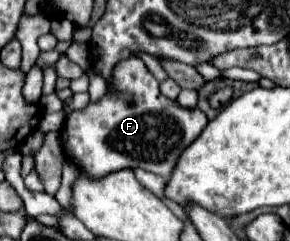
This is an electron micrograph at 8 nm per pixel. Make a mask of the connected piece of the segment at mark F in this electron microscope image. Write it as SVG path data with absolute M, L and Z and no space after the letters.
M140 58L122 60L114 68L114 90L100 102L72 112L62 128L62 148L66 156L90 176L102 178L122 168L142 168L168 178L178 156L188 148L208 124L198 108L182 108L158 90L158 80L148 72Z

